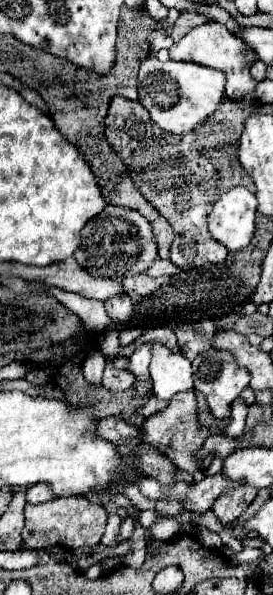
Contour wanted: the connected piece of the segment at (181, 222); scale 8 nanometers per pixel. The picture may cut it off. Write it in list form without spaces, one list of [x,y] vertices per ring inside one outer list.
[[[114,97],[106,115],[106,139],[122,157],[134,185],[156,207],[156,211],[172,225],[174,241],[170,247],[170,261],[180,269],[202,267],[206,263],[220,263],[228,249],[214,241],[206,229],[206,217],[214,201],[228,189],[242,185],[256,191],[254,181],[238,163],[238,137],[249,117],[248,108],[225,97],[220,109],[210,115],[198,129],[176,137],[158,129],[150,121],[148,111],[140,101]]]

